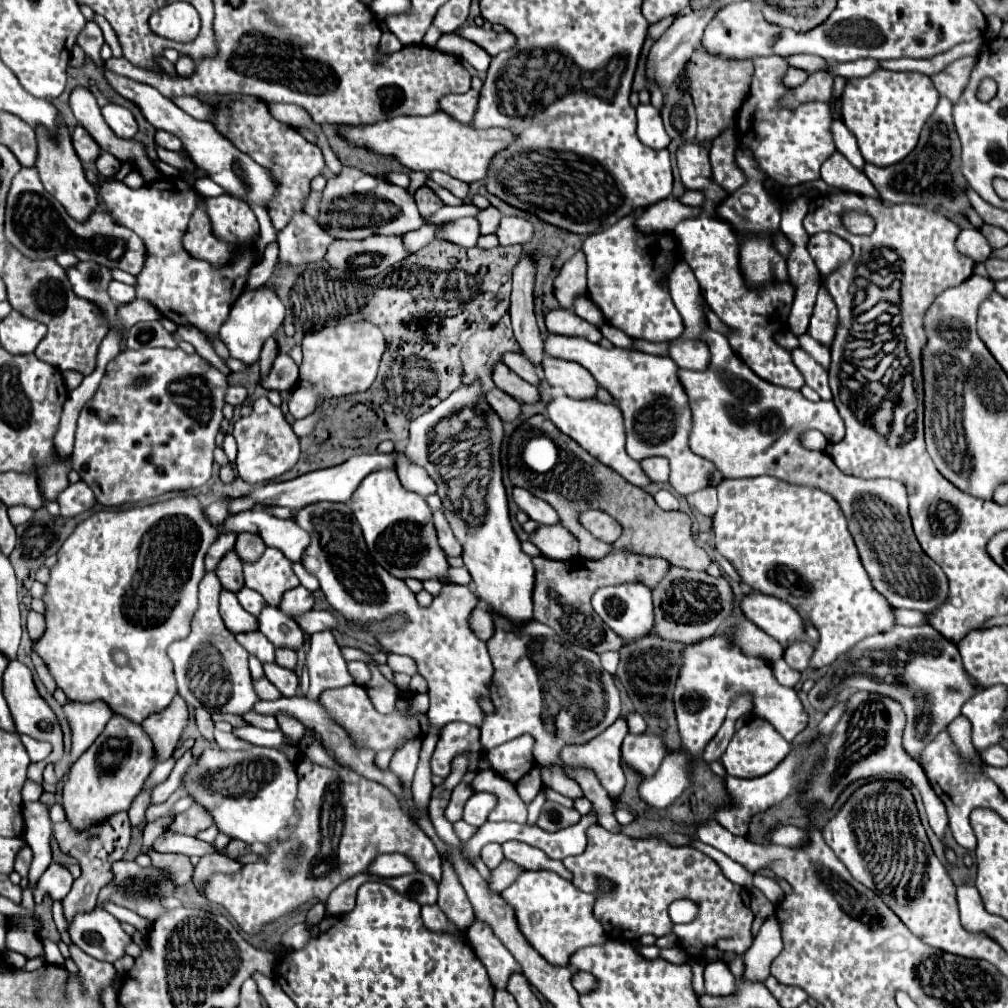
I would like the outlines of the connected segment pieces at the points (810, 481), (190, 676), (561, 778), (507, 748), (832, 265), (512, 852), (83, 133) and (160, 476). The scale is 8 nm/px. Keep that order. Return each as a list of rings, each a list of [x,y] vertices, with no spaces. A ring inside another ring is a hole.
[[[680,261],[674,271],[676,273],[670,277],[672,299],[684,319],[682,337],[702,339],[712,351],[712,363],[706,371],[680,369],[680,381],[690,397],[694,417],[690,449],[696,455],[716,463],[716,469],[724,473],[724,479],[770,475],[792,485],[826,491],[838,501],[844,511],[848,529],[860,551],[860,559],[870,579],[874,581],[874,589],[886,595],[890,605],[898,609],[916,609],[924,613],[938,609],[948,599],[948,579],[944,571],[922,551],[912,533],[904,485],[892,479],[860,479],[844,475],[828,453],[806,449],[800,441],[806,429],[802,427],[804,415],[798,413],[798,409],[804,409],[804,397],[810,401],[818,401],[820,397],[824,401],[832,399],[828,373],[806,351],[798,347],[792,351],[792,361],[806,381],[806,385],[800,389],[802,393],[776,387],[760,379],[738,355],[734,355],[724,335],[708,329],[708,305],[704,303],[698,279],[690,271],[690,267]],[[912,567],[916,567],[916,585],[906,583],[914,579],[914,575],[910,575]]]
[[[208,571],[200,583],[200,605],[192,617],[192,631],[184,641],[172,643],[168,647],[168,655],[174,663],[178,693],[190,707],[204,707],[212,713],[244,715],[258,701],[258,695],[254,693],[252,677],[248,671],[248,653],[224,627],[218,613],[220,591],[222,585],[218,575],[214,571]]]
[[[538,765],[538,767],[542,773],[544,785],[550,785],[554,791],[558,791],[570,799],[582,797],[582,789],[578,787],[578,783],[574,779],[570,779],[560,765]]]
[[[520,735],[508,743],[490,749],[486,757],[490,759],[498,775],[502,775],[510,783],[516,783],[522,775],[526,775],[534,767],[532,749],[534,749],[534,737]]]
[[[816,233],[808,241],[808,253],[812,255],[820,275],[826,279],[830,271],[836,271],[842,263],[850,261],[852,247],[846,243],[846,239],[834,233]]]
[[[510,841],[508,843],[508,857],[510,861],[522,865],[524,869],[532,869],[532,871],[540,871],[540,869],[548,869],[548,871],[556,871],[562,877],[570,879],[570,873],[566,871],[566,867],[560,861],[552,861],[546,859],[542,855],[542,851],[526,845],[526,843],[518,843],[518,841]]]
[[[80,125],[74,129],[74,133],[72,133],[72,143],[74,143],[74,149],[76,149],[76,153],[78,153],[78,157],[80,157],[80,161],[84,163],[84,165],[88,165],[88,163],[94,163],[96,159],[98,159],[98,155],[102,153],[102,149],[100,149],[100,145],[88,135],[88,131],[86,129],[82,129]]]
[[[180,347],[122,351],[106,365],[96,395],[86,403],[78,417],[72,469],[76,469],[82,481],[90,485],[96,501],[108,507],[138,503],[166,491],[202,487],[212,475],[214,439],[224,419],[222,409],[226,405],[224,395],[228,387],[228,377],[220,369],[196,353],[188,355]]]

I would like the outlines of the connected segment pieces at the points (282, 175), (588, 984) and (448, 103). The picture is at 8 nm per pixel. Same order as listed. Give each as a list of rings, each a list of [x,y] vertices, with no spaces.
[[[238,97],[234,103],[228,103],[226,113],[220,111],[218,117],[214,119],[216,129],[226,139],[230,139],[240,151],[248,153],[258,165],[262,165],[262,167],[270,165],[276,179],[280,181],[276,197],[270,203],[272,225],[276,231],[280,231],[282,227],[286,227],[286,223],[290,223],[290,219],[296,213],[304,213],[304,205],[306,205],[306,199],[310,195],[308,183],[310,183],[310,179],[322,175],[322,171],[326,169],[324,155],[322,155],[320,147],[306,141],[298,129],[294,129],[292,125],[276,121],[272,117],[268,105],[260,99]]]
[[[576,971],[574,977],[572,977],[572,985],[578,993],[592,993],[598,987],[598,979],[592,973]]]
[[[470,89],[464,95],[446,95],[446,97],[442,97],[440,107],[444,113],[452,115],[460,123],[470,123],[470,119],[474,119],[474,111],[478,107],[478,91]]]

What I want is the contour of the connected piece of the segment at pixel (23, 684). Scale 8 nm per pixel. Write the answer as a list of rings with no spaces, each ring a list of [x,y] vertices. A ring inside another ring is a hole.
[[[10,661],[6,671],[4,671],[4,697],[8,701],[8,707],[10,707],[10,713],[14,717],[14,723],[16,723],[16,729],[24,735],[30,735],[32,739],[38,739],[38,741],[48,741],[52,745],[52,753],[40,761],[40,763],[30,763],[28,767],[28,779],[34,781],[34,783],[42,783],[42,771],[48,763],[52,761],[60,761],[64,757],[64,735],[62,735],[62,727],[54,715],[54,711],[50,709],[50,705],[42,699],[42,695],[38,693],[36,685],[34,685],[34,679],[32,679],[32,671],[20,663],[20,661]]]

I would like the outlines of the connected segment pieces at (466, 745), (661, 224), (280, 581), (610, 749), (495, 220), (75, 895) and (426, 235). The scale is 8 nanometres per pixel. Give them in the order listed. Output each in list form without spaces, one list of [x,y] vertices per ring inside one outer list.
[[[448,723],[446,727],[442,727],[442,739],[438,739],[438,747],[434,749],[434,755],[430,759],[432,775],[448,777],[452,757],[462,751],[472,749],[474,755],[480,755],[478,737],[480,731],[466,723]]]
[[[668,197],[664,201],[658,201],[650,205],[636,221],[636,227],[644,233],[652,231],[672,231],[678,221],[684,221],[688,217],[698,217],[702,213],[700,207],[688,207],[680,203],[674,197]]]
[[[266,549],[256,563],[244,563],[244,581],[246,587],[262,593],[274,607],[280,603],[284,591],[300,585],[290,561],[278,549]]]
[[[618,717],[606,733],[596,735],[588,743],[568,745],[560,751],[560,761],[568,767],[582,767],[596,773],[610,799],[616,799],[626,785],[624,771],[620,767],[622,739],[628,733],[626,719]]]
[[[486,207],[476,219],[480,221],[482,235],[486,235],[486,233],[494,233],[498,229],[498,223],[502,221],[502,213],[496,207]]]
[[[120,811],[120,815],[114,815],[114,819],[106,819],[106,823],[98,823],[98,827],[88,827],[86,831],[74,831],[74,827],[70,827],[70,823],[66,823],[66,821],[56,823],[52,827],[52,833],[54,833],[62,853],[76,857],[82,867],[82,875],[74,881],[70,893],[62,901],[68,921],[74,919],[74,915],[78,911],[92,911],[96,907],[98,891],[112,881],[110,865],[114,861],[122,859],[122,855],[130,843],[130,831],[132,831],[132,825],[130,825],[126,811]]]
[[[428,223],[428,225],[422,225],[422,229],[418,229],[418,231],[408,231],[406,235],[402,235],[402,243],[406,245],[406,251],[416,253],[416,251],[424,249],[430,241],[436,239],[436,231],[440,227],[444,227],[444,223],[442,225],[430,225]]]

